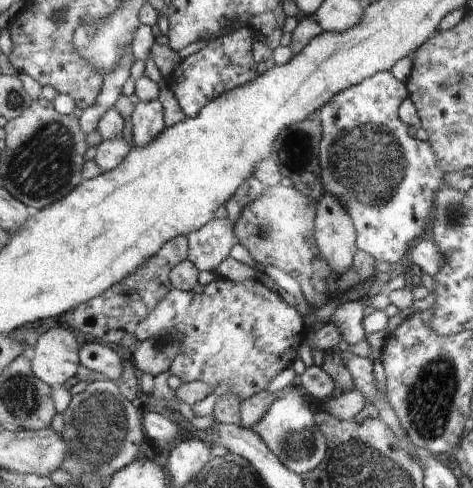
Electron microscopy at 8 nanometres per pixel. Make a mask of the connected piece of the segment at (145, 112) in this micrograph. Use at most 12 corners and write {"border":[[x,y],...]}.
{"border":[[159,99],[135,100],[132,140],[142,147],[164,131]]}

